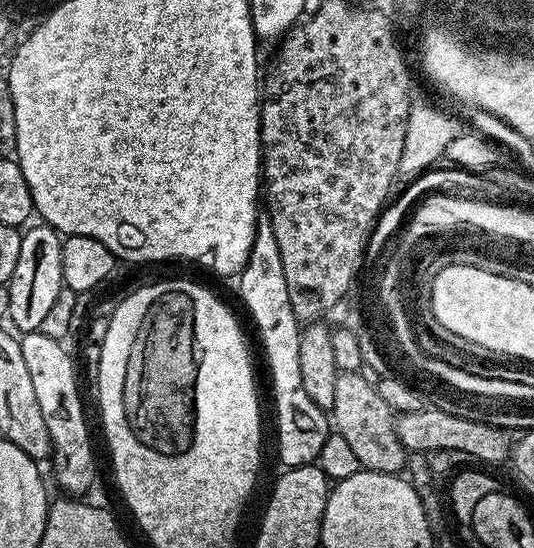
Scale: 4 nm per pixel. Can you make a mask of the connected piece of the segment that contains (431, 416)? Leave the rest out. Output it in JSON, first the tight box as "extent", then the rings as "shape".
{"extent":[396,407,514,461],"shape":[[[425,407],[417,413],[402,413],[396,417],[398,439],[404,444],[405,450],[424,449],[449,450],[453,454],[469,453],[480,461],[500,461],[509,456],[514,441],[505,430],[487,425],[484,422],[472,421],[469,418],[455,417],[446,411],[433,407]]]}

